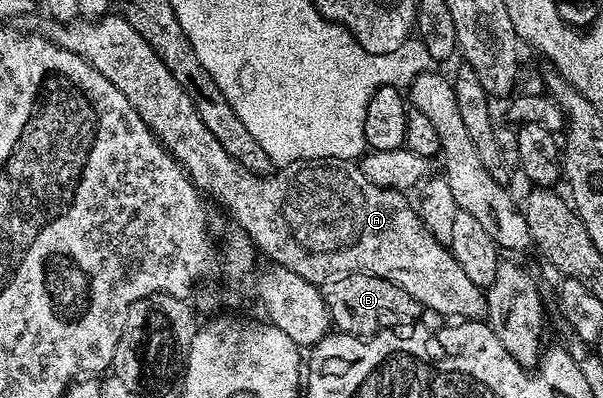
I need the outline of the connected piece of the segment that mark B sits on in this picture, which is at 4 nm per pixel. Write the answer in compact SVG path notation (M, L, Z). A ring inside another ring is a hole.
M352 272L348 276L337 276L336 279L327 281L322 291L331 323L349 336L367 338L381 330L392 330L397 326L404 326L407 320L416 322L420 318L420 303L410 298L406 290L402 290L386 278Z

